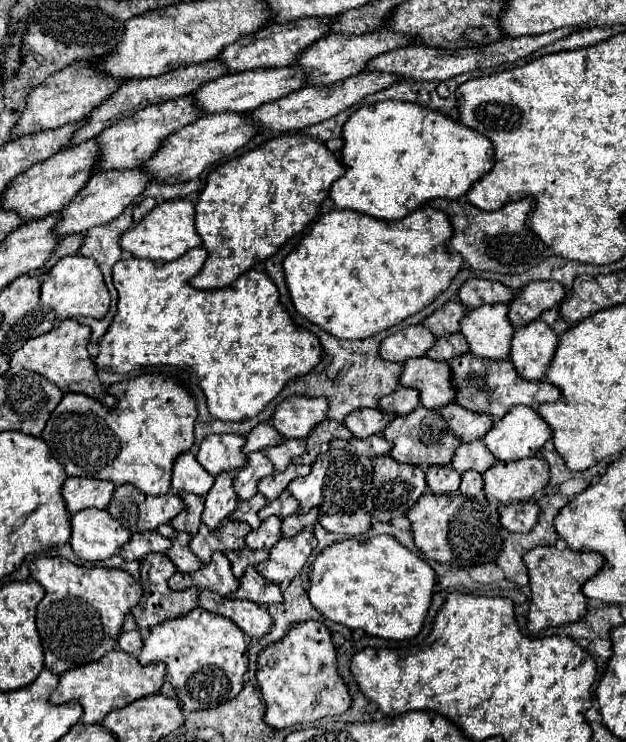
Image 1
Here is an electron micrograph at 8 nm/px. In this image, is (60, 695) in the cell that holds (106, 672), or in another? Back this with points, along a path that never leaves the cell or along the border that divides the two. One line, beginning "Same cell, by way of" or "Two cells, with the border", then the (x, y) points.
Same cell, by way of (81, 680)

